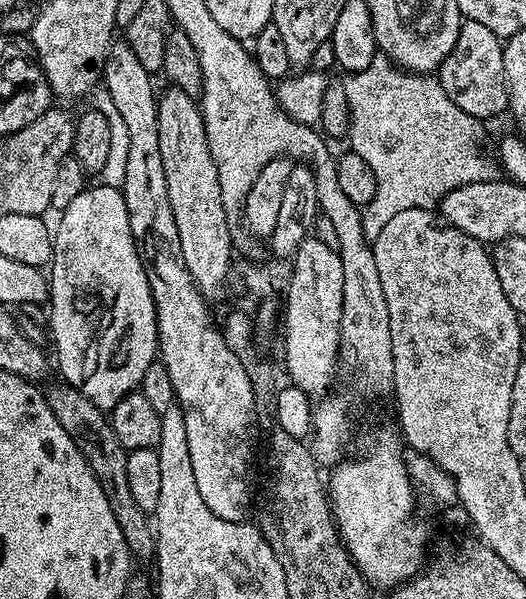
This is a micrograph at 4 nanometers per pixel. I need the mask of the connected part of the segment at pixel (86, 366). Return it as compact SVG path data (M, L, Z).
M97 183L97 188L78 194L80 204L70 202L72 212L59 213L58 219L64 223L64 236L52 237L52 246L72 246L72 252L80 252L80 276L82 286L70 302L72 308L72 334L70 342L64 336L54 340L55 348L64 352L68 348L68 357L58 360L61 377L66 378L72 388L79 390L94 406L111 410L126 398L126 394L139 389L146 370L158 356L158 337L156 335L156 307L146 278L144 263L140 261L138 250L132 243L130 214L124 209L123 191Z

